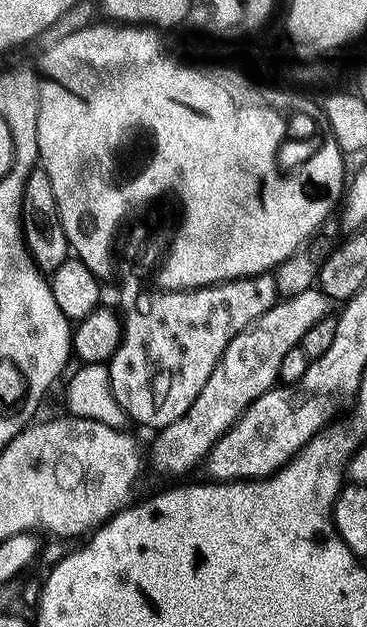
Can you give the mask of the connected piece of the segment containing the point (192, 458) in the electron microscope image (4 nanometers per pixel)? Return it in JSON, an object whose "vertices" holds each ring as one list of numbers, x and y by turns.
{"vertices":[[313,288,306,292,298,292,298,296,280,298,266,312,262,312,258,320,246,324,246,328,242,328,242,332,238,332,238,336,234,336,234,340,226,344,226,352,222,352,214,372,210,372,210,380,206,380,202,392,198,392,194,404,190,404,190,408,186,408,186,412,178,420,174,420,174,424,164,426,155,435,156,439,152,442,152,458,150,454,150,466,152,462,153,468,160,474,184,474,187,470,194,469,199,462,201,465,207,459,217,439,245,417,244,409,247,406,249,409,258,400,258,396,262,396,277,385,282,359,286,357,286,352,300,345,302,336,306,336,308,329,314,328,318,320,329,317,328,298,323,293,327,294,323,289]]}

